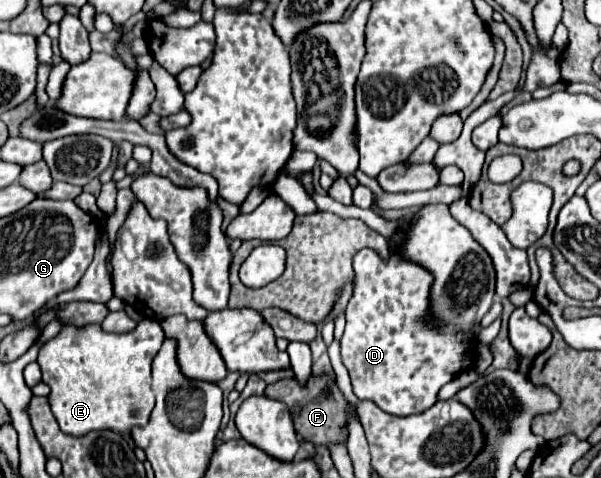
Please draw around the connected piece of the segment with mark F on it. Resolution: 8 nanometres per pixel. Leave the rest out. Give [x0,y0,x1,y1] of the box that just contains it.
[265,377,347,445]

